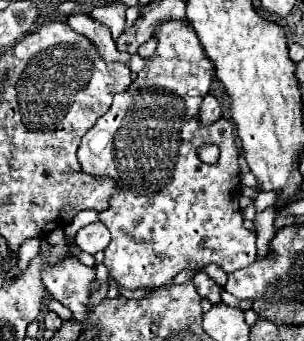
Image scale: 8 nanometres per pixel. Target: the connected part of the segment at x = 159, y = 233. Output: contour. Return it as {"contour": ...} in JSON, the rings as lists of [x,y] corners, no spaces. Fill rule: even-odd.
{"contour":[[[167,20],[153,36],[157,40],[155,54],[145,62],[145,68],[137,74],[131,86],[115,96],[107,114],[83,136],[77,152],[77,160],[83,170],[121,182],[121,190],[111,196],[109,208],[99,212],[99,222],[103,222],[111,232],[103,264],[117,284],[127,290],[159,288],[171,284],[181,270],[191,268],[199,272],[211,262],[231,274],[249,266],[257,256],[255,234],[243,226],[243,214],[239,210],[241,174],[233,124],[225,118],[211,126],[201,126],[197,116],[185,120],[185,114],[197,114],[203,96],[209,92],[213,64],[207,60],[199,38],[185,20]],[[203,144],[219,146],[221,156],[215,166],[207,166],[199,160],[197,148]]]}

